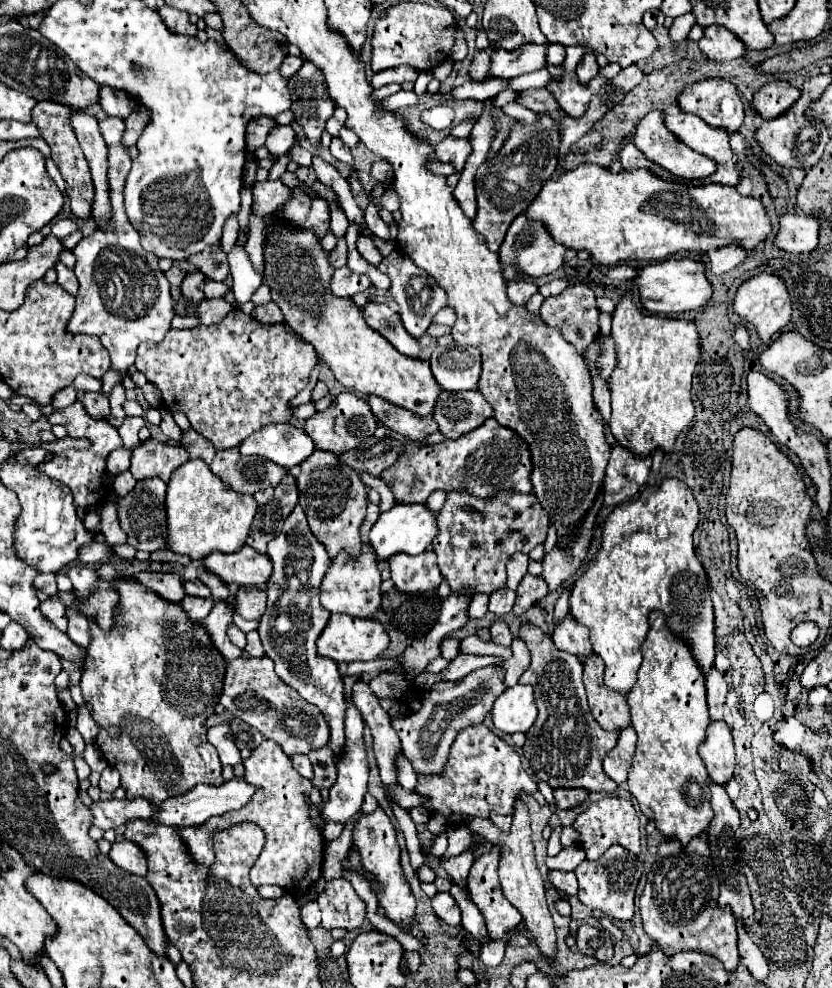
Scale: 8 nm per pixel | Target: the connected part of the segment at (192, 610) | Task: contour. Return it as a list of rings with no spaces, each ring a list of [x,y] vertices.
[[[187,595],[179,605],[181,605],[181,609],[189,615],[189,619],[193,619],[193,621],[201,621],[201,617],[209,615],[209,609],[213,607],[213,599],[205,601],[205,599]]]

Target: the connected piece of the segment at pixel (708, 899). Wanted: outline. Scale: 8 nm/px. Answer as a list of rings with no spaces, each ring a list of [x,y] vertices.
[[[705,837],[693,839],[687,847],[681,847],[679,841],[665,841],[659,845],[657,861],[647,877],[647,885],[641,895],[641,923],[643,931],[663,949],[665,955],[675,955],[679,951],[699,951],[705,955],[713,955],[723,963],[725,969],[737,969],[739,953],[737,953],[737,923],[733,921],[733,913],[729,909],[717,907],[719,881],[715,869],[711,865],[711,851]]]

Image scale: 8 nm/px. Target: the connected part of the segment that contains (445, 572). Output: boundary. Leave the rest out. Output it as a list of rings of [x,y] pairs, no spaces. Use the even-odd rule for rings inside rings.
[[[447,493],[445,507],[437,513],[439,533],[433,539],[443,579],[453,593],[493,593],[507,583],[507,561],[515,553],[529,553],[547,537],[549,517],[537,505],[533,493],[501,493],[493,501],[481,501],[469,493]]]

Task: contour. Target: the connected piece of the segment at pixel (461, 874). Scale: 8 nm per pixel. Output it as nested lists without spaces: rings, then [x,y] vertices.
[[[485,841],[477,851],[465,851],[465,853],[461,853],[461,855],[457,855],[457,857],[449,857],[449,859],[439,857],[439,865],[445,869],[445,873],[447,873],[459,887],[467,889],[465,879],[467,879],[467,873],[469,873],[469,869],[471,869],[473,861],[475,861],[479,855],[487,853],[491,847],[495,847],[495,843]]]

